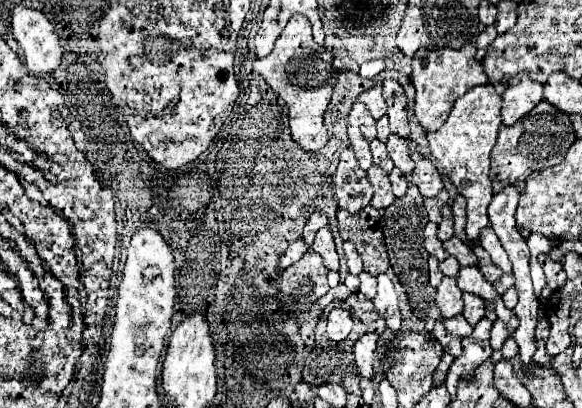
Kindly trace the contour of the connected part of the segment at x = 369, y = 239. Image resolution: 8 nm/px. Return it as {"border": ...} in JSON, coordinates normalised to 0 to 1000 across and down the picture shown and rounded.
{"border":[[[629,505],[615,525],[581,515],[581,559],[591,588],[601,588],[622,627],[625,662],[649,676],[670,657],[656,578],[656,515]]]}

